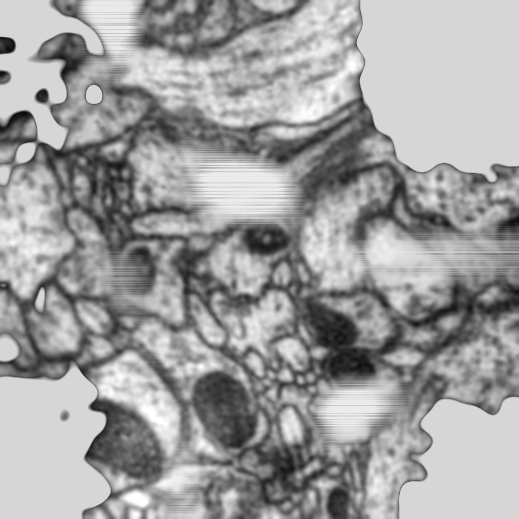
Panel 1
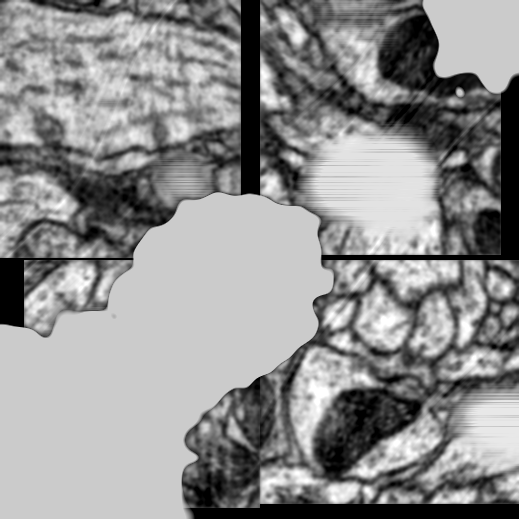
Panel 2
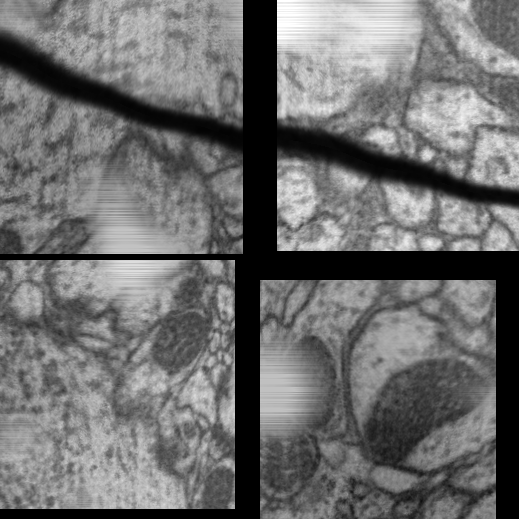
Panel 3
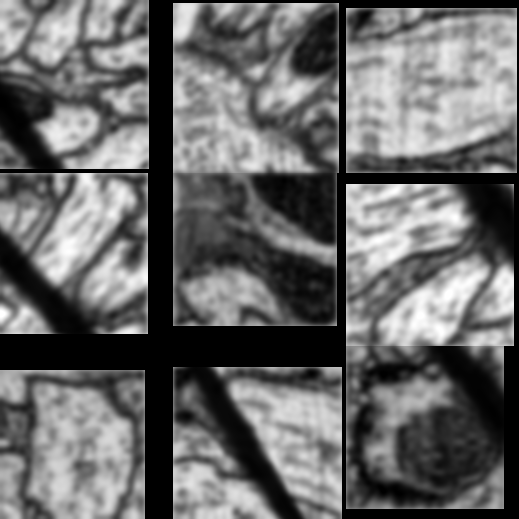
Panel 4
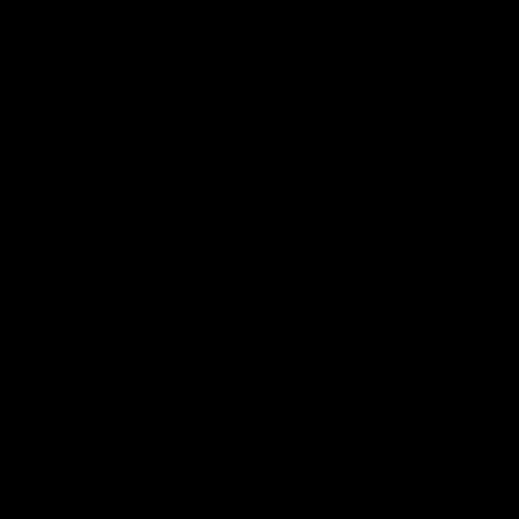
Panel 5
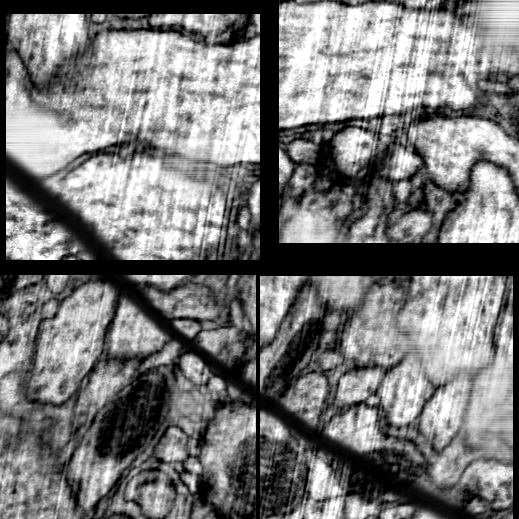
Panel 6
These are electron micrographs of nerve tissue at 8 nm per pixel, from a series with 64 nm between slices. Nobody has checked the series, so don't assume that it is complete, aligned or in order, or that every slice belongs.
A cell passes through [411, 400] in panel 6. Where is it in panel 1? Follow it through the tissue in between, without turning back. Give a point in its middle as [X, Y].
[51, 326]

